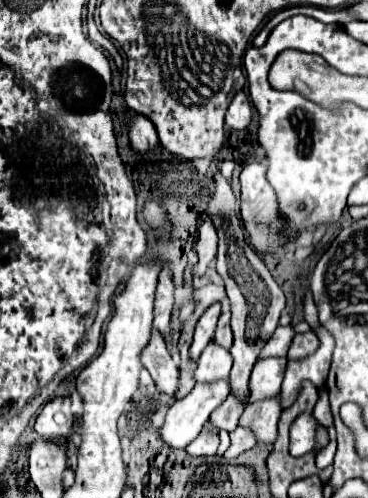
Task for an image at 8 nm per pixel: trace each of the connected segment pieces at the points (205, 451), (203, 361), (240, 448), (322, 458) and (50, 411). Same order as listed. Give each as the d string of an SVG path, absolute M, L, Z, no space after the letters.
M203 431L199 437L185 449L191 457L213 457L219 445L219 437L213 431Z
M209 343L197 361L195 381L211 383L211 381L227 379L229 371L231 371L231 363L233 363L233 359L227 349L221 349L219 345Z
M235 429L233 433L231 433L231 447L225 451L225 459L235 459L235 457L239 457L241 453L245 453L245 451L249 451L251 447L255 447L257 445L257 441L255 441L255 437L247 431L247 429Z
M331 441L331 443L327 443L319 453L317 453L317 467L319 469L323 469L323 467L327 467L327 465L331 465L333 463L333 455L335 455L335 443Z
M55 397L35 419L35 431L43 437L51 437L51 441L65 443L71 427L73 427L73 413L71 413L71 397Z

